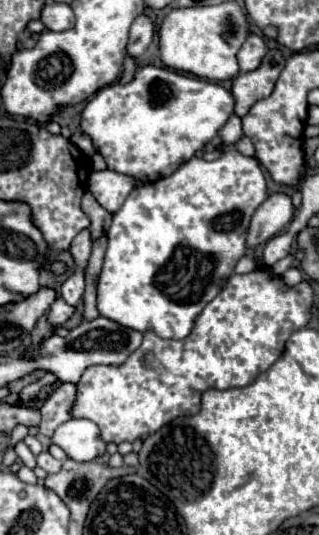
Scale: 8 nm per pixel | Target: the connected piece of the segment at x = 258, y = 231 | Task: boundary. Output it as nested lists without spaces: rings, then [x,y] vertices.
[[[275,193],[265,199],[265,203],[255,211],[249,231],[247,231],[247,247],[253,251],[261,243],[275,237],[293,217],[291,197],[283,193]]]

